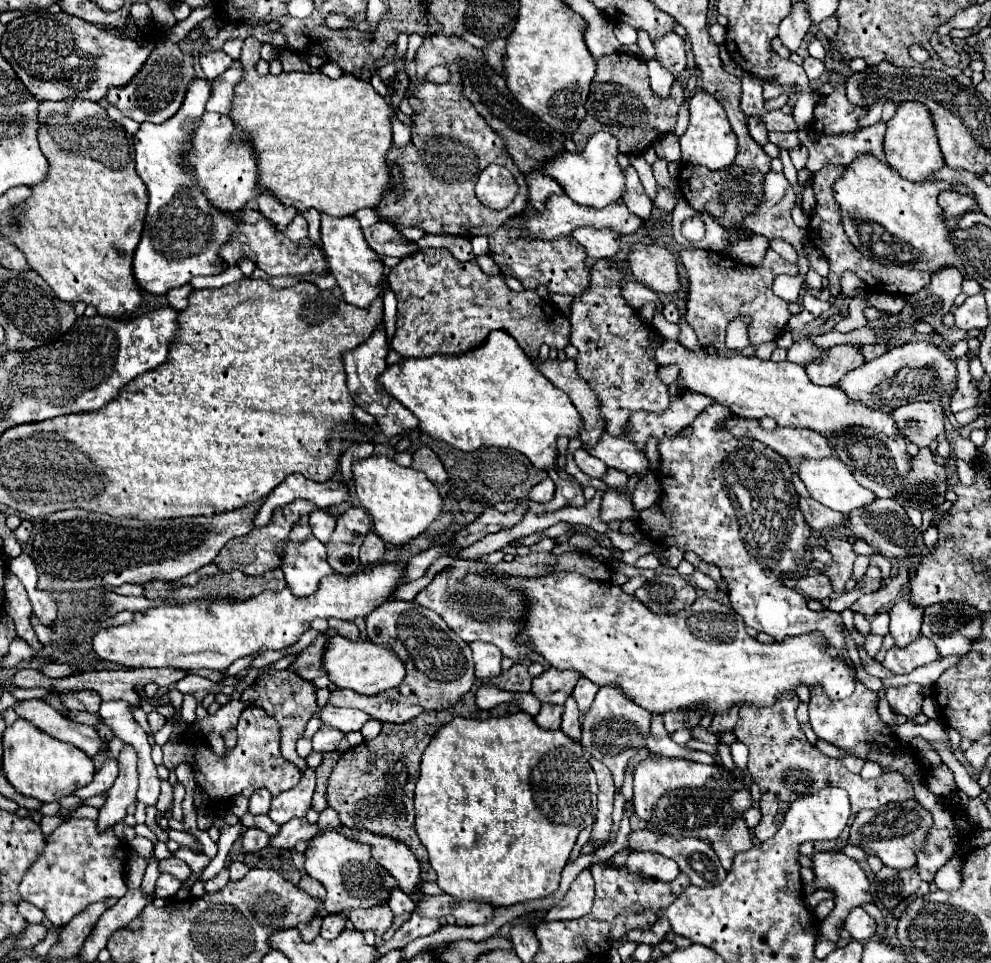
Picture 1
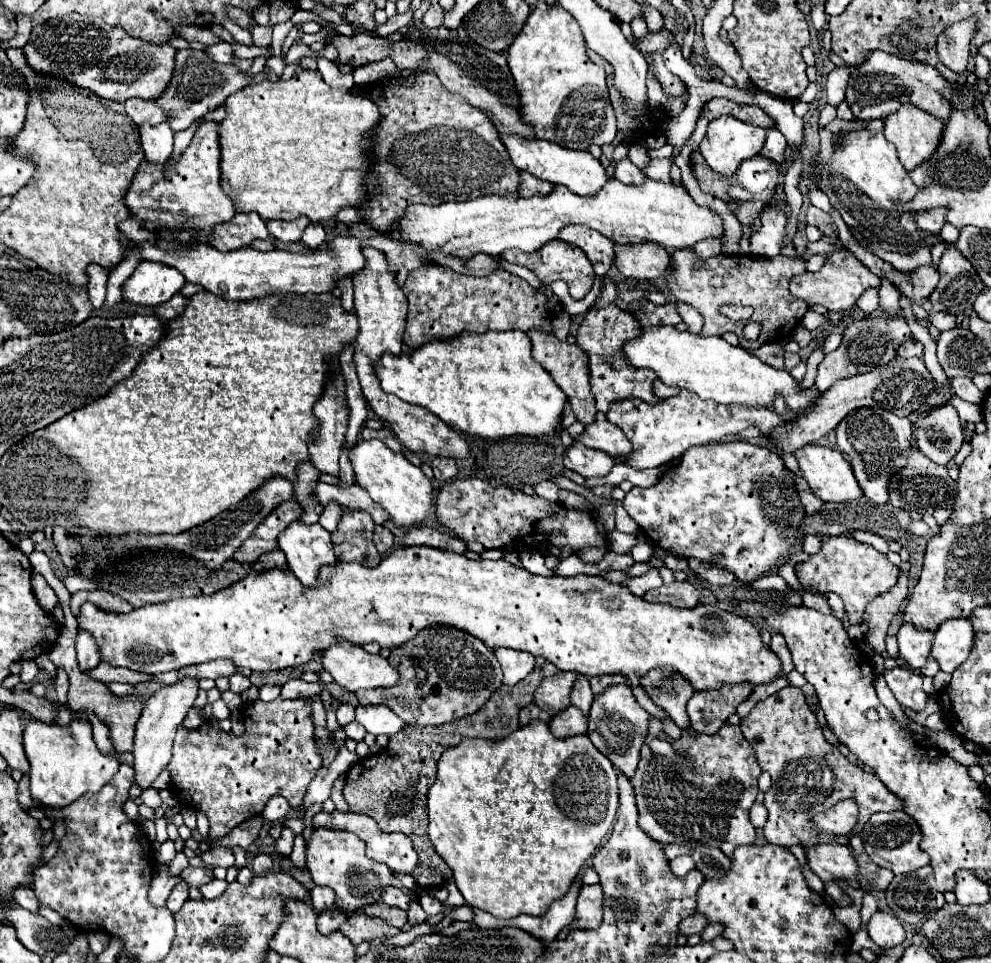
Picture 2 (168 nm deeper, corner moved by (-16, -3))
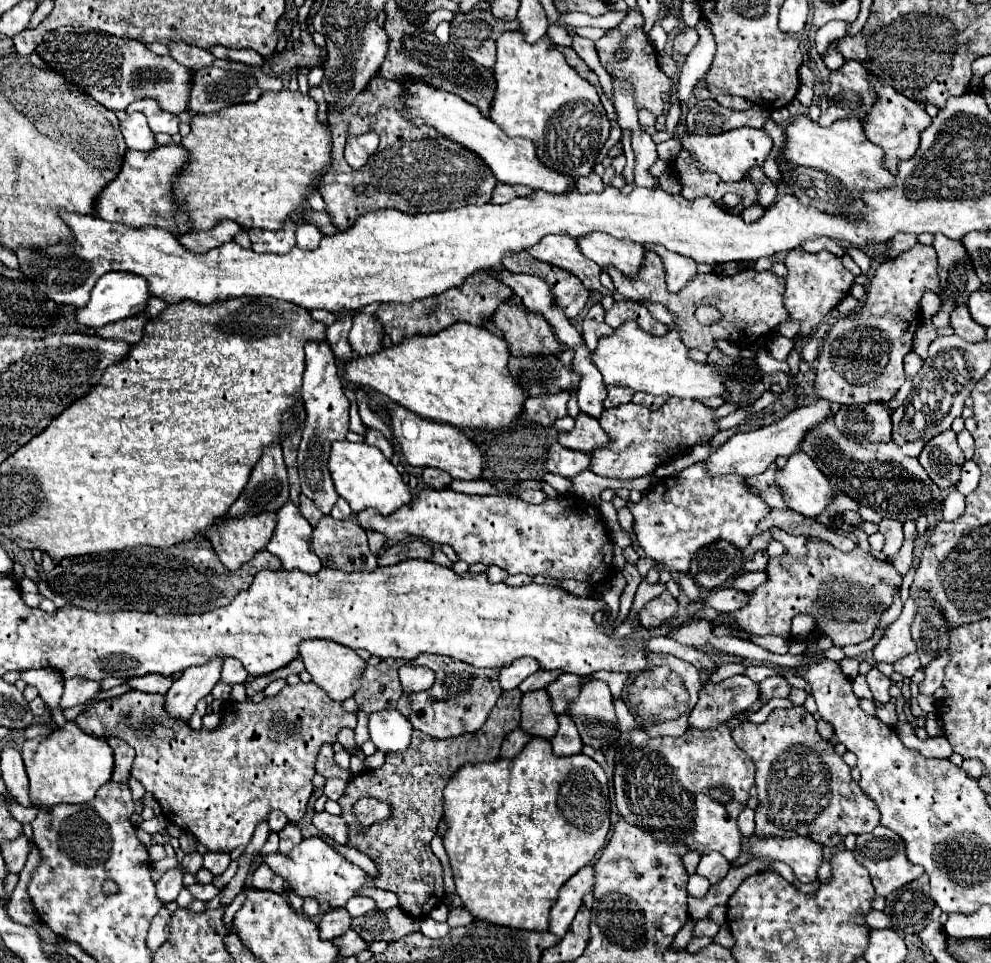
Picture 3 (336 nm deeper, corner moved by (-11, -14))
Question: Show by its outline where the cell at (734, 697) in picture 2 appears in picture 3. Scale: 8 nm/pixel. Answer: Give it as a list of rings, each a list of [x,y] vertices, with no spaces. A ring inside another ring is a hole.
[[[731,676],[719,684],[705,684],[699,692],[699,702],[693,708],[691,716],[689,716],[689,726],[695,726],[699,730],[707,730],[707,728],[715,728],[721,722],[733,718],[737,712],[745,712],[751,708],[751,704],[759,698],[759,684],[753,682],[747,676]]]

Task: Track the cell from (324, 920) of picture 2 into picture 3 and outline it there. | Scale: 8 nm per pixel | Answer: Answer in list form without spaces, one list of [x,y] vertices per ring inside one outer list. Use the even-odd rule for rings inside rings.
[[[331,910],[321,916],[319,930],[323,940],[333,940],[337,936],[343,936],[351,928],[351,916],[347,910]]]

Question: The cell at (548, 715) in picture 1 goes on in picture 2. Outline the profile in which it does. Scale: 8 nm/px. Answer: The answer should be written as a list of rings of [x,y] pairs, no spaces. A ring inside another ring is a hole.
[[[570,705],[568,709],[564,709],[552,717],[550,729],[552,729],[554,737],[558,737],[558,739],[580,735],[580,733],[586,733],[586,717],[582,715],[580,709]]]

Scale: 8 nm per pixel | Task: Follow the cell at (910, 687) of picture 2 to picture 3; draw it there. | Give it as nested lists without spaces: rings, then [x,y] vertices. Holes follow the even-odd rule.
[[[871,668],[867,674],[867,684],[869,684],[869,690],[873,694],[873,700],[875,702],[889,702],[891,696],[889,696],[889,686],[891,686],[891,680],[885,678],[877,668]]]

